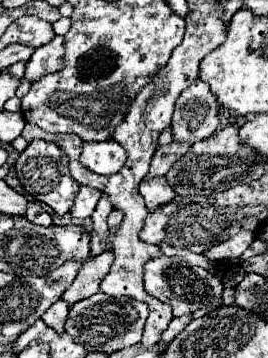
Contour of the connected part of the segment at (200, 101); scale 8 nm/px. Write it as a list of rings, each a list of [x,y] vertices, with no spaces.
[[[195,80],[175,104],[171,130],[173,142],[177,144],[195,144],[209,138],[219,126],[219,106],[209,86],[201,80]]]

